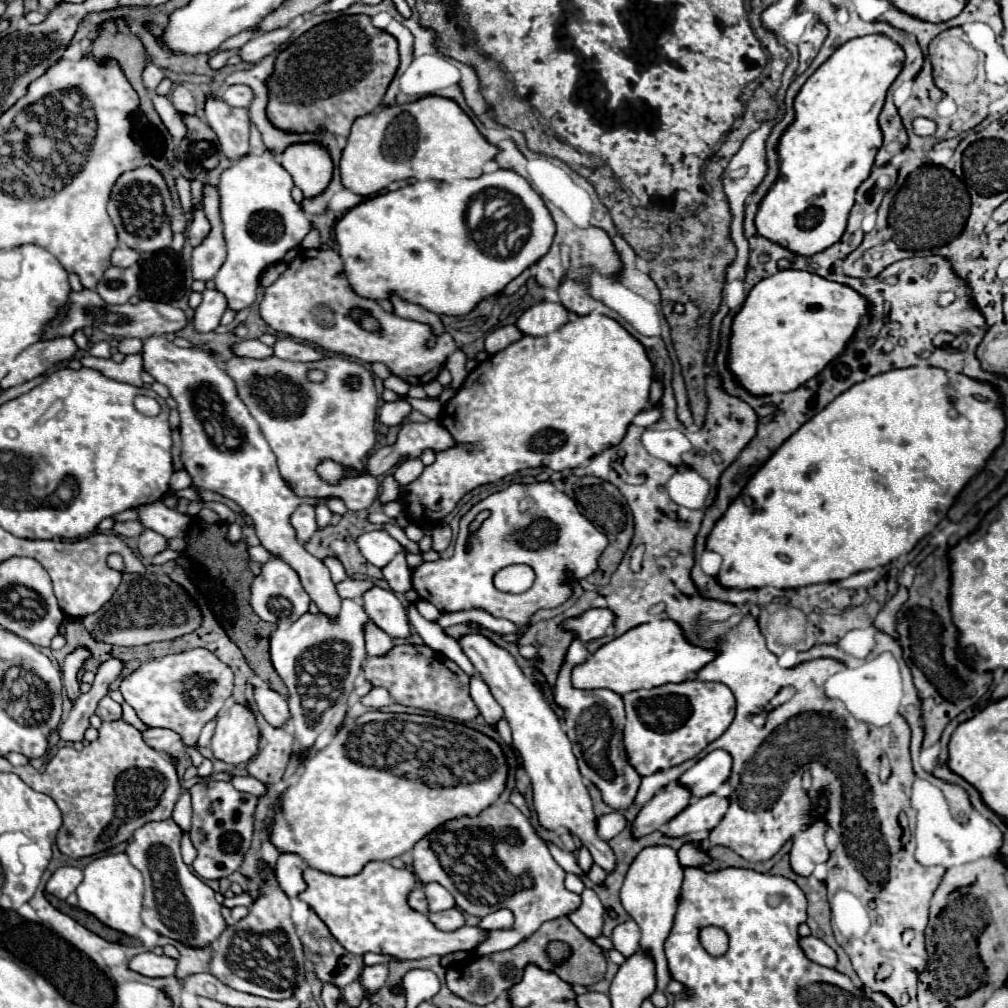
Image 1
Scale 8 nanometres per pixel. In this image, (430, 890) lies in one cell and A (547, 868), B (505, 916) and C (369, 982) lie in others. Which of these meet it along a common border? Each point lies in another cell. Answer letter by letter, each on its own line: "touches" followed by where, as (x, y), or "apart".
A: touches (444, 888)
B: apart
C: apart

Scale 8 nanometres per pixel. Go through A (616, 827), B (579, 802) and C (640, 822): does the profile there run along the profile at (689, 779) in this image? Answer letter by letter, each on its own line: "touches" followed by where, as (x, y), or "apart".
A: apart
B: apart
C: touches (686, 788)

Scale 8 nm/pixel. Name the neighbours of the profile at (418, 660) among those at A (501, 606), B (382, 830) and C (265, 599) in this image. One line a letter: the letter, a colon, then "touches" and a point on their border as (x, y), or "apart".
A: apart
B: touches (451, 718)
C: apart

